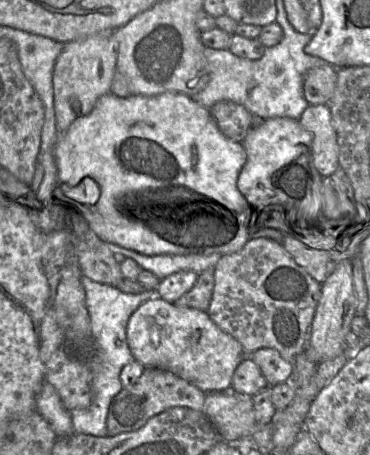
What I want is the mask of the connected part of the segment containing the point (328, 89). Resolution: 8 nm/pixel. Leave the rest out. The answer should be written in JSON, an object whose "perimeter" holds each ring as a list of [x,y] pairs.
{"perimeter":[[[331,64],[308,70],[303,78],[304,97],[309,105],[328,104],[337,82],[337,68]]]}

